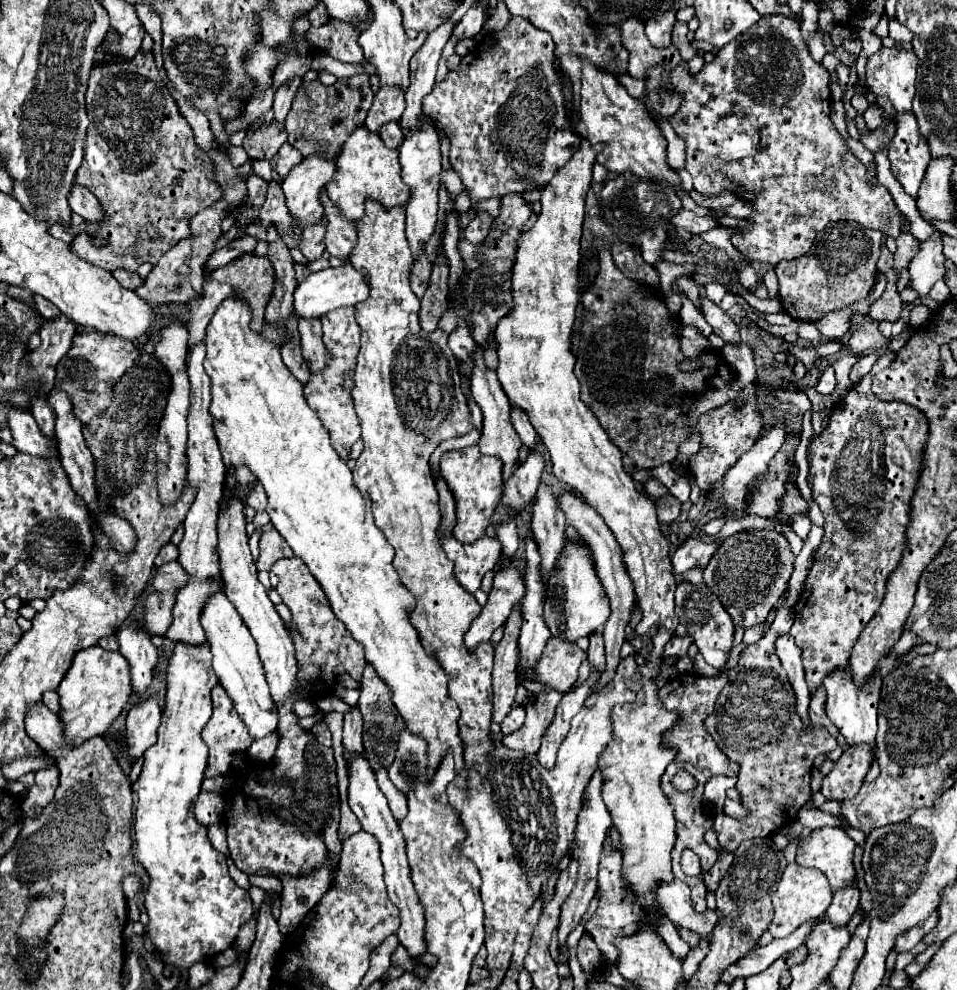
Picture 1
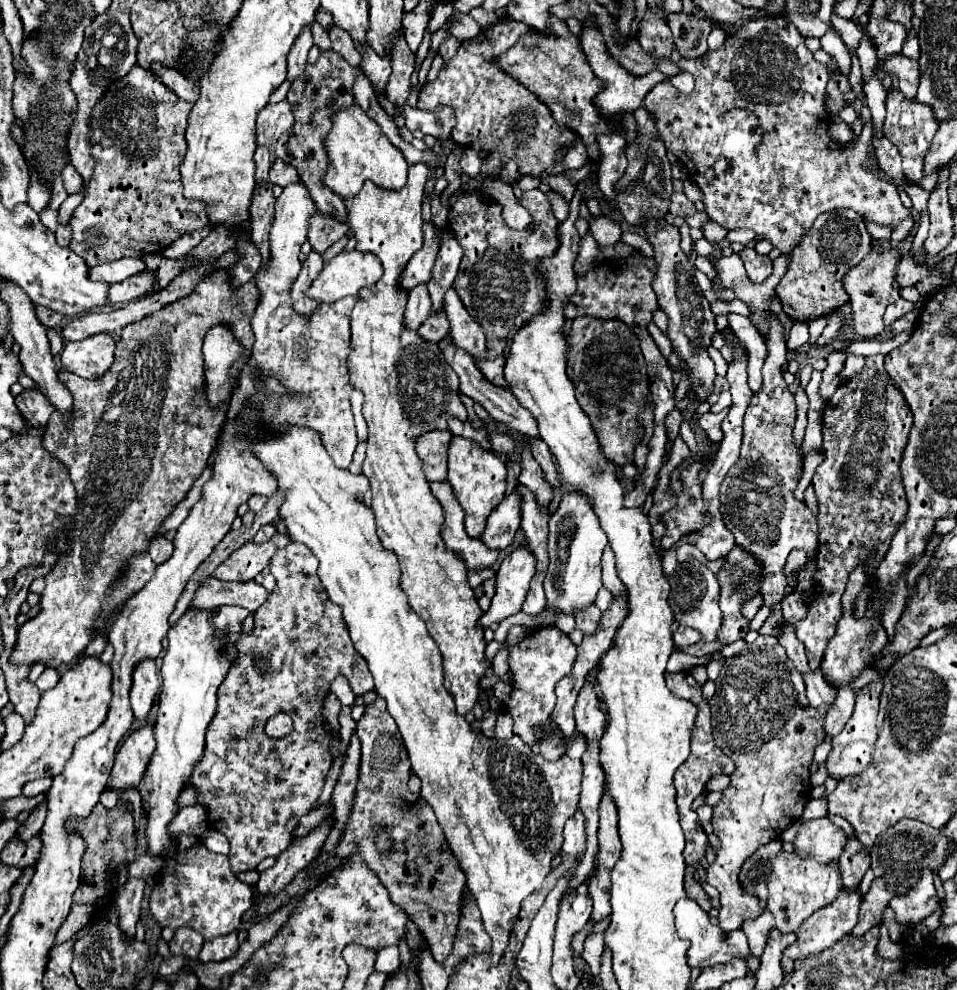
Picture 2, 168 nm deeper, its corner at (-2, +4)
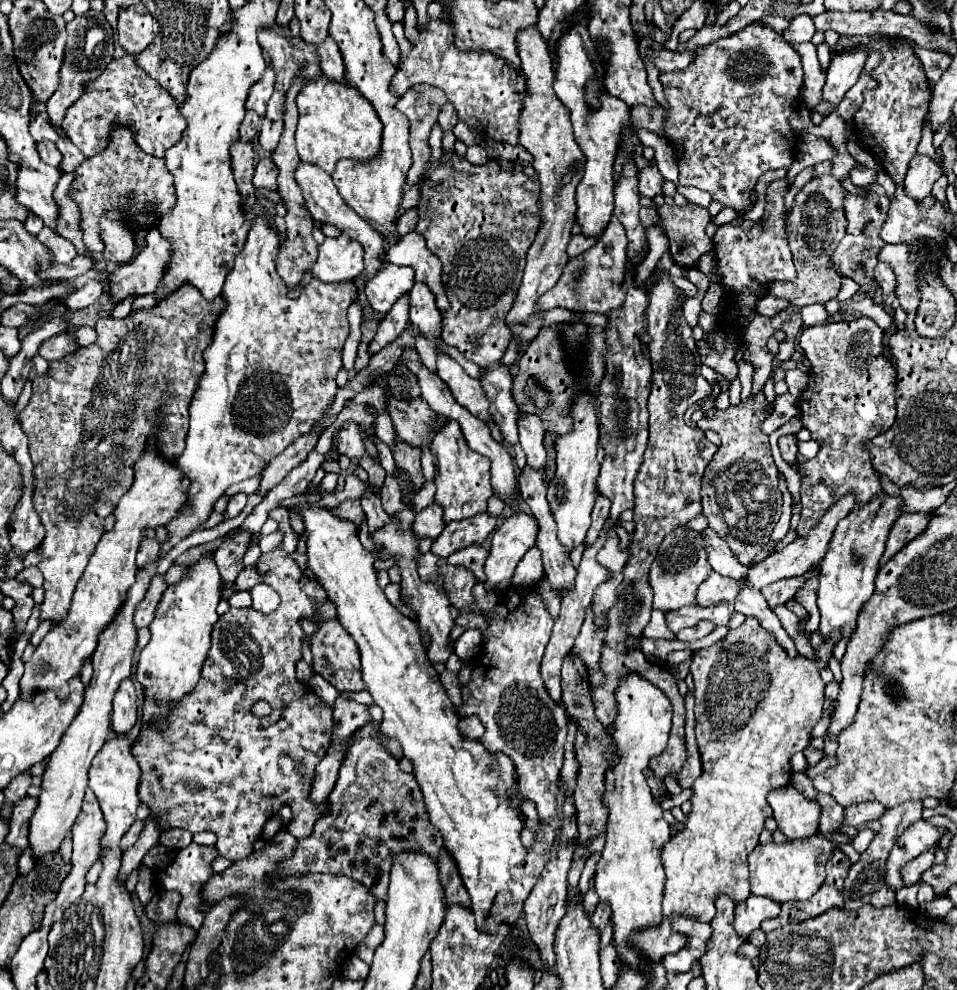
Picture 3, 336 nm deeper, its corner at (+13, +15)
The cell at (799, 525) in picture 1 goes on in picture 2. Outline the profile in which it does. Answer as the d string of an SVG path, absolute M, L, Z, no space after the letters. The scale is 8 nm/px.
M822 449L804 456L803 473L794 492L797 499L804 501L805 489L811 484L816 468L823 462L824 455Z

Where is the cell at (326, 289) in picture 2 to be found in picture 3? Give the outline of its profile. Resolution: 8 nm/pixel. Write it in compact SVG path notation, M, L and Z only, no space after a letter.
M340 234L336 238L326 238L318 246L318 260L310 270L320 282L354 280L364 270L362 256L362 244L350 236Z

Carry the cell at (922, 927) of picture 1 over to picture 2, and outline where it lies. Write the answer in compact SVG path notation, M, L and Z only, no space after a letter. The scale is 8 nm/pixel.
M925 871L919 883L909 893L891 899L889 905L893 907L899 923L919 925L923 923L923 919L927 919L927 915L931 915L931 911L935 911L935 907L939 907L933 877L935 875L931 871Z

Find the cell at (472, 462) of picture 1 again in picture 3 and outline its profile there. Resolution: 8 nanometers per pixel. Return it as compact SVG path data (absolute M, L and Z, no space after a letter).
M448 420L444 430L436 432L430 448L432 448L432 454L436 456L434 502L442 504L444 522L464 520L464 518L472 518L476 514L486 512L488 498L494 494L490 486L490 460L474 452L472 448L468 448L464 434L460 432L460 424L456 424L456 420Z

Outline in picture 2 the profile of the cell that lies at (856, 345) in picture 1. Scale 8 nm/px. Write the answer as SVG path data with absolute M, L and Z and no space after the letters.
M907 237L897 249L893 249L889 243L877 243L873 241L873 249L867 255L867 259L863 259L857 267L853 267L847 275L845 275L845 291L849 293L849 303L853 309L853 327L855 333L861 339L873 339L877 335L881 335L883 327L883 313L887 309L889 303L895 303L901 299L899 291L893 287L895 283L895 265L897 265L897 257L907 253L911 249L911 237Z

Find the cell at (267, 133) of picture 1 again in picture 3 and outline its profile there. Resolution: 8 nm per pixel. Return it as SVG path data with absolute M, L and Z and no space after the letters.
M268 66L264 70L264 76L250 88L246 108L256 110L260 116L264 116L266 104L268 104L268 100L272 96L272 88L274 88L274 72L272 72L272 66Z

